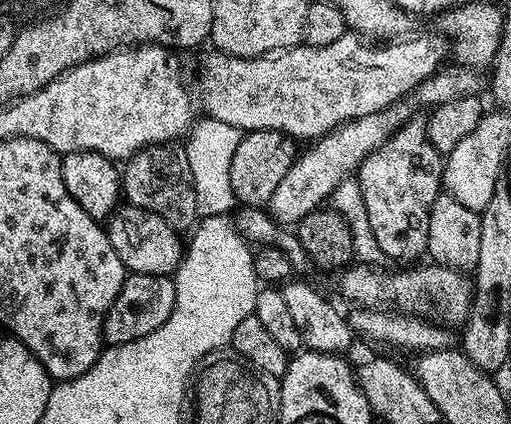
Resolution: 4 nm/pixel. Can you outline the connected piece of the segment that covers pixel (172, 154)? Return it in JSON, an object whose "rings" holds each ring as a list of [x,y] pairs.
{"rings":[[[184,145],[149,146],[134,154],[124,166],[123,198],[128,205],[137,206],[155,216],[163,216],[163,220],[167,220],[167,224],[178,232],[185,232],[185,229],[188,231],[198,221],[191,164],[187,164]]]}

